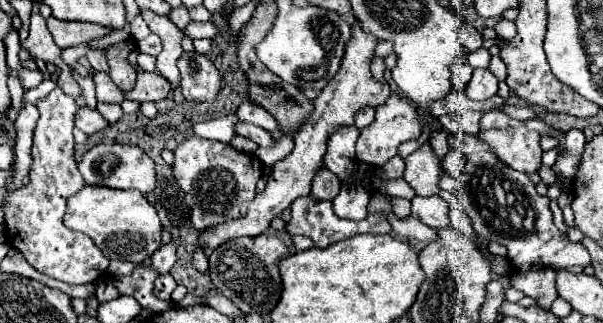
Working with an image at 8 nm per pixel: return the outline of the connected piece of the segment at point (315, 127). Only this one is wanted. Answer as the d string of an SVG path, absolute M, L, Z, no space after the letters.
M354 22L352 40L350 40L350 46L346 46L346 56L342 58L342 66L340 66L338 74L334 76L334 80L330 80L330 84L314 100L312 114L306 118L306 122L300 126L300 130L294 136L294 150L284 160L274 164L274 174L270 176L266 190L252 200L248 214L242 220L232 220L230 224L222 224L222 228L210 228L210 232L200 234L200 240L198 240L200 246L216 248L230 238L264 234L266 230L270 230L272 218L276 218L284 210L288 210L296 198L310 194L312 180L314 180L316 172L322 168L322 158L328 148L328 138L336 130L354 124L354 116L358 110L362 110L366 106L372 106L372 108L382 106L390 96L390 86L374 82L374 78L370 74L370 62L372 62L372 52L374 52L376 44L378 42L370 34L362 32L358 28L358 24Z

